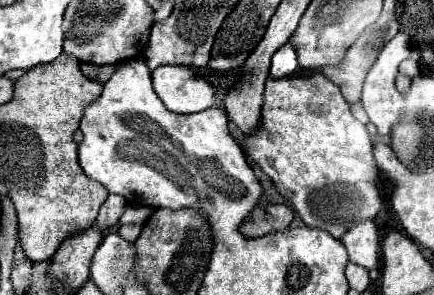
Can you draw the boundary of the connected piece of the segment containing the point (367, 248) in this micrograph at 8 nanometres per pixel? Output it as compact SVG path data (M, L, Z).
M373 220L353 224L341 238L349 252L349 260L371 270L379 264L379 236Z

